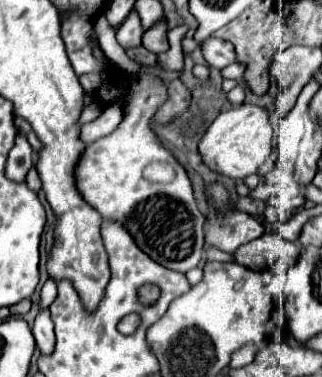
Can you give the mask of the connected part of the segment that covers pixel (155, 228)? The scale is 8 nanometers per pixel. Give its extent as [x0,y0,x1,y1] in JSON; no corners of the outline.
[76,74,204,272]

